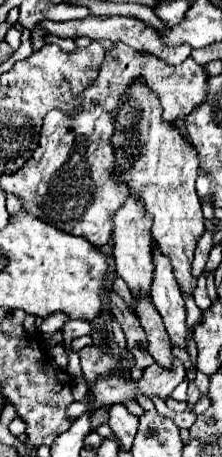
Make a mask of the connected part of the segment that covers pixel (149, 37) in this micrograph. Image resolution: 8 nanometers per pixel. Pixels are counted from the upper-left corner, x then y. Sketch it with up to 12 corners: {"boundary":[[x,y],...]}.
{"boundary":[[132,16],[42,20],[34,30],[60,38],[122,40],[172,66],[192,48],[166,48],[162,36]]}

